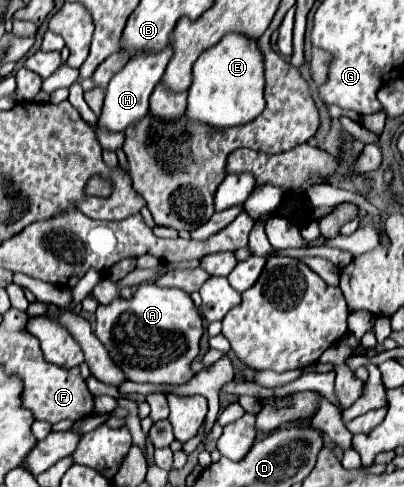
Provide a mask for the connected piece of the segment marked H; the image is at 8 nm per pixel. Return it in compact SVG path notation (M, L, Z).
M171 46L159 54L137 54L133 56L109 82L105 90L105 102L97 120L99 128L105 128L109 132L125 132L131 124L143 120L149 112L149 96L157 82L163 76L163 68L167 66L167 60L171 58Z

